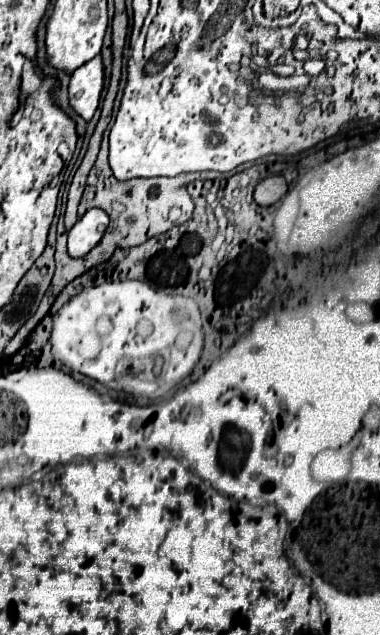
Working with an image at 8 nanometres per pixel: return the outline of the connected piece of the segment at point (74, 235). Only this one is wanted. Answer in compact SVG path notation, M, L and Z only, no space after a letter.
M101 208L87 210L77 220L77 224L69 230L69 254L73 258L85 256L103 238L107 224L109 224L109 218L105 210Z

